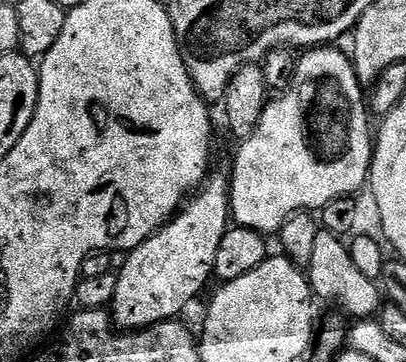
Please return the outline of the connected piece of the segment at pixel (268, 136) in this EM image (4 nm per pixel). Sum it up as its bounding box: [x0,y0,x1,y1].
[229,45,374,237]

